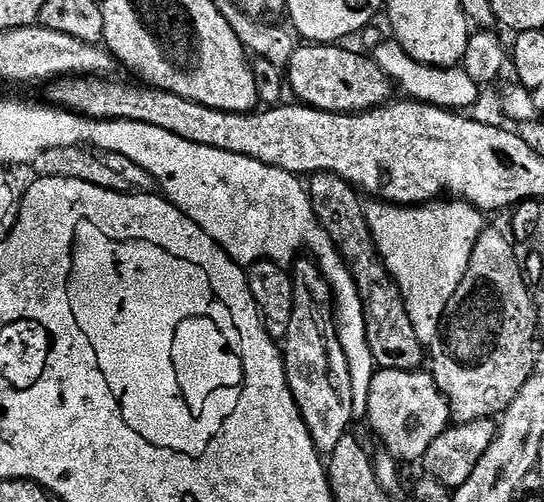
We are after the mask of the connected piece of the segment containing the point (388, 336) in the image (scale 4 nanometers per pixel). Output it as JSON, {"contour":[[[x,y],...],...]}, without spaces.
{"contour":[[[317,171],[307,184],[308,193],[312,196],[312,208],[321,227],[328,232],[336,244],[343,262],[352,272],[356,289],[364,298],[364,316],[368,344],[372,358],[381,368],[390,371],[419,371],[426,363],[425,344],[418,341],[410,313],[404,304],[404,295],[396,286],[395,279],[388,273],[383,259],[372,241],[372,231],[368,228],[365,215],[366,207],[358,194],[357,188],[329,171]]]}

